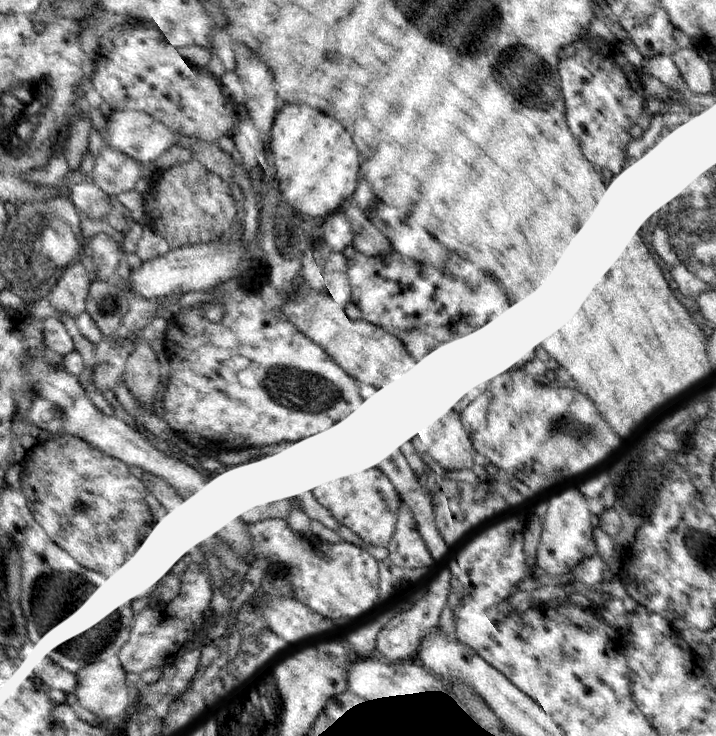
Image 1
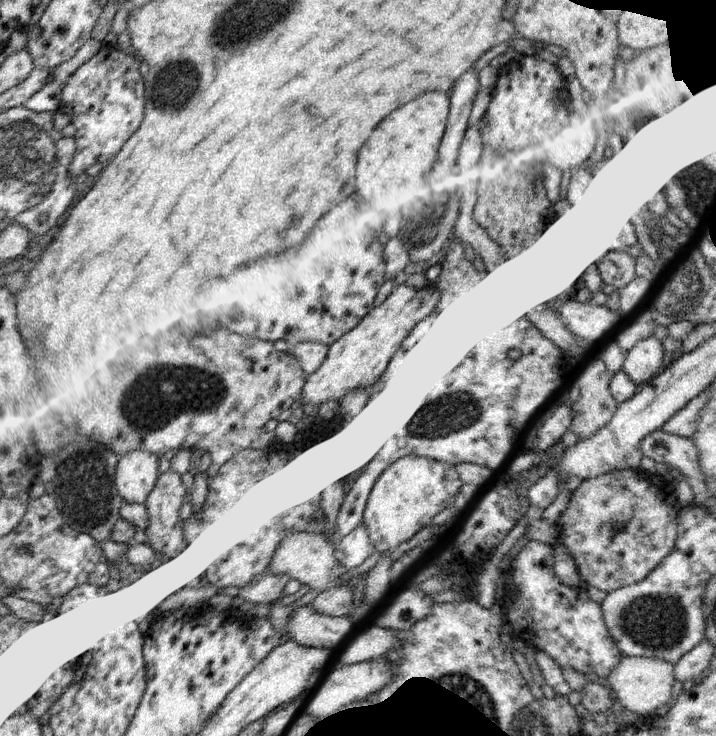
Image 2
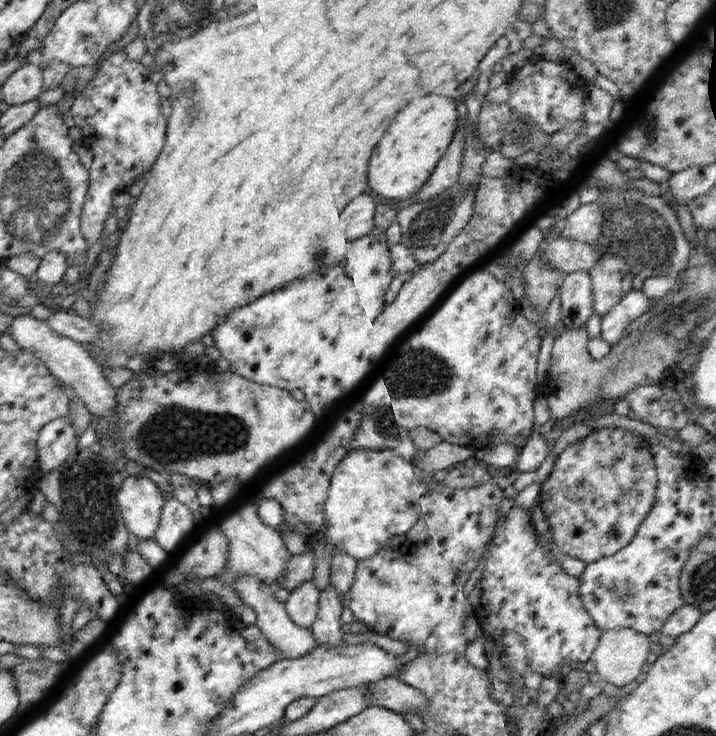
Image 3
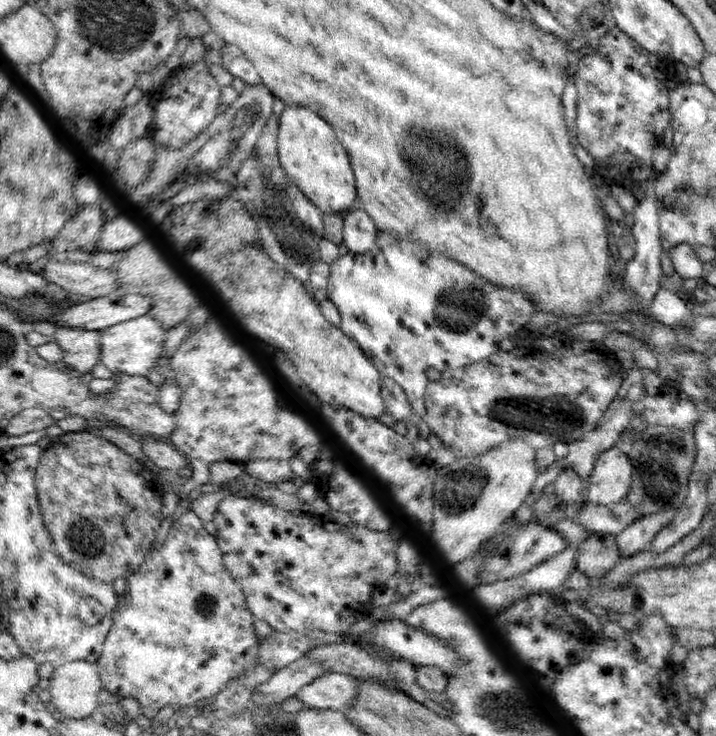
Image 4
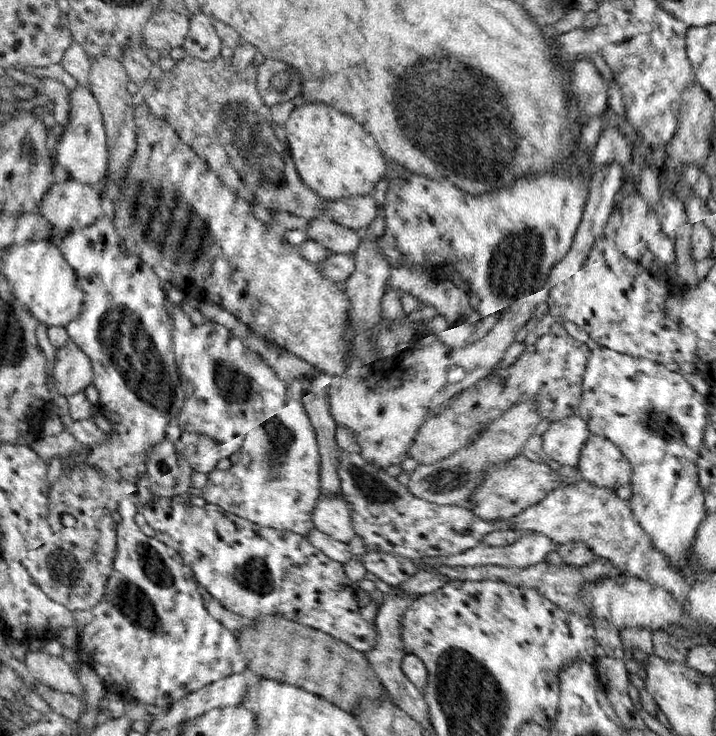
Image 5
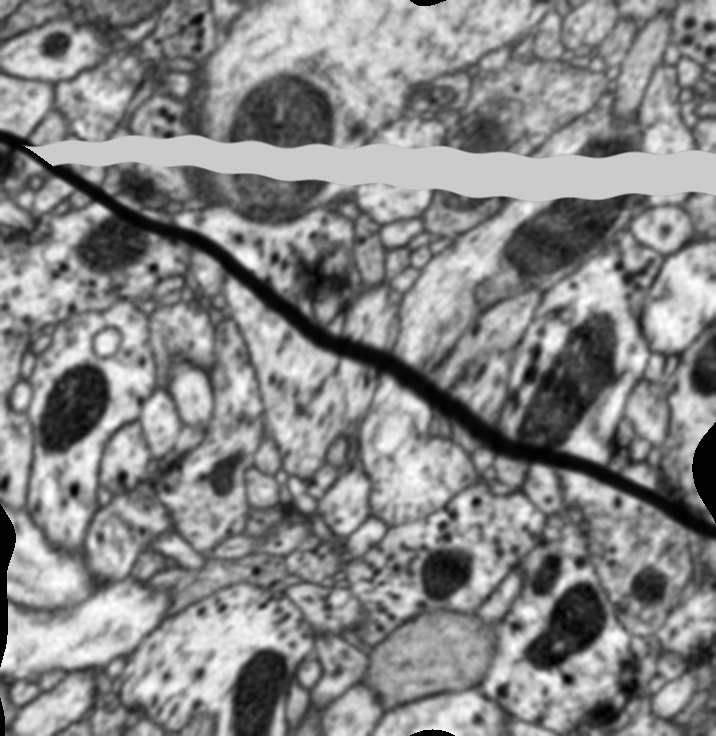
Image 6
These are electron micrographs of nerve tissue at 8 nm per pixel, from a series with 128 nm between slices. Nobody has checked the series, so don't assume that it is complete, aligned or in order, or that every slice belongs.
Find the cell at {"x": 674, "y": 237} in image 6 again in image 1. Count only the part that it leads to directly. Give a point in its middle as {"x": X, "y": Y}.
{"x": 113, "y": 172}

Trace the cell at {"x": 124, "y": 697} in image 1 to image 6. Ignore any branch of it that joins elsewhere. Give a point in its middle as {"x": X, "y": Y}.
{"x": 673, "y": 698}

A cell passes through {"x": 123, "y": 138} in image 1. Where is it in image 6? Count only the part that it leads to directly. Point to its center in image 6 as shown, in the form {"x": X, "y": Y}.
{"x": 667, "y": 142}

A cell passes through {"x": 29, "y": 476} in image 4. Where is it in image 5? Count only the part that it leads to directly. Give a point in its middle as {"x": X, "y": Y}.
{"x": 12, "y": 477}

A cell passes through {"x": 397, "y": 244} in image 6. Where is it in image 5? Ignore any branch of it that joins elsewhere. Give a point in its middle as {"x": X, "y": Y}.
{"x": 355, "y": 213}

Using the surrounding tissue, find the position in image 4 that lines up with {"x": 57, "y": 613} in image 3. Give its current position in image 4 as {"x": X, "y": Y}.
{"x": 689, "y": 592}

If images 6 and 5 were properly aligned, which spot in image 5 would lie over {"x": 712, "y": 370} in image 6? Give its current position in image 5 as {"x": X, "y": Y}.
{"x": 1, "y": 342}

